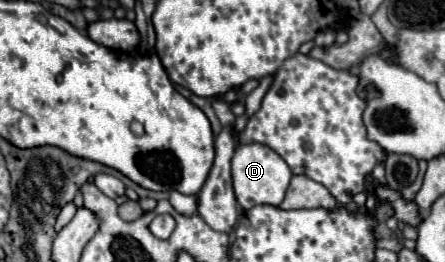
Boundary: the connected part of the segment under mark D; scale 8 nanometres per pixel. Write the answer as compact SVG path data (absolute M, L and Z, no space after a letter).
M261 143L237 145L231 163L233 163L231 165L233 167L233 189L235 189L235 197L237 197L237 203L241 205L241 209L249 211L257 205L277 207L283 201L293 175L289 171L287 163L275 151L271 151L269 147L265 147Z

